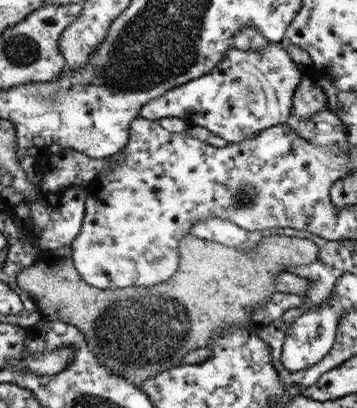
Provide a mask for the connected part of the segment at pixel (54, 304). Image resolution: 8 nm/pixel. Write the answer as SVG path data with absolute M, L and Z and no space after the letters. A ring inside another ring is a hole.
M194 235L182 239L179 248L178 271L169 281L151 287L131 286L116 290L91 287L77 271L73 263L73 248L70 246L44 252L36 265L20 272L18 283L32 294L44 319L58 319L74 325L84 333L102 364L114 374L141 387L144 380L180 365L188 352L208 347L211 338L221 333L223 328L254 328L249 318L251 309L265 303L270 295L276 293L275 276L292 265L310 265L319 259L319 249L314 241L279 235L262 237L252 251L238 250L238 247L233 248L210 239L198 239Z

